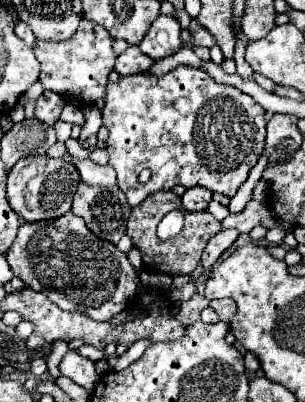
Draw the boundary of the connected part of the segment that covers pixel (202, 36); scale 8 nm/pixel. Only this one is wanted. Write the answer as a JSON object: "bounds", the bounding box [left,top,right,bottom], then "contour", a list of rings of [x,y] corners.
{"bounds":[190,19,216,47],"contour":[[[196,19],[190,25],[190,33],[192,33],[196,45],[202,45],[202,47],[214,47],[216,45],[216,41],[210,37],[210,31],[208,29],[202,29]]]}

